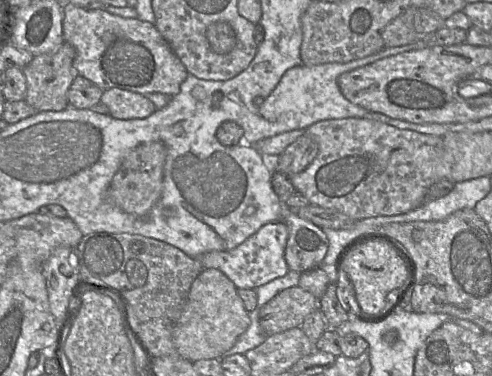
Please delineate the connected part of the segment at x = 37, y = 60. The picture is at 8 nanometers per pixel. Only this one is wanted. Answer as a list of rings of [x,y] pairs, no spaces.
[[[64,41],[52,52],[33,57],[22,69],[27,81],[26,103],[38,112],[61,111],[69,107],[68,91],[77,75],[73,67],[75,56],[74,47]]]

